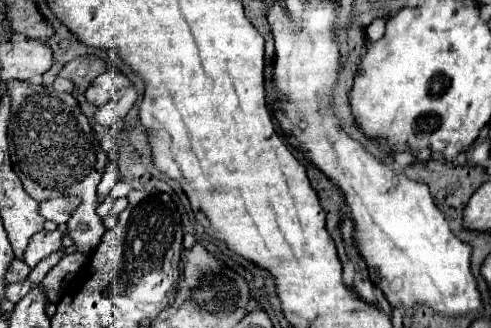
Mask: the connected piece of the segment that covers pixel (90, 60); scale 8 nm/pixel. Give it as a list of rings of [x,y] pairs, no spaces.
[[[78,56],[78,58],[74,58],[72,62],[68,62],[64,66],[60,76],[70,78],[76,84],[76,88],[86,90],[92,84],[92,80],[98,74],[102,74],[106,68],[108,68],[106,62],[98,56]]]

